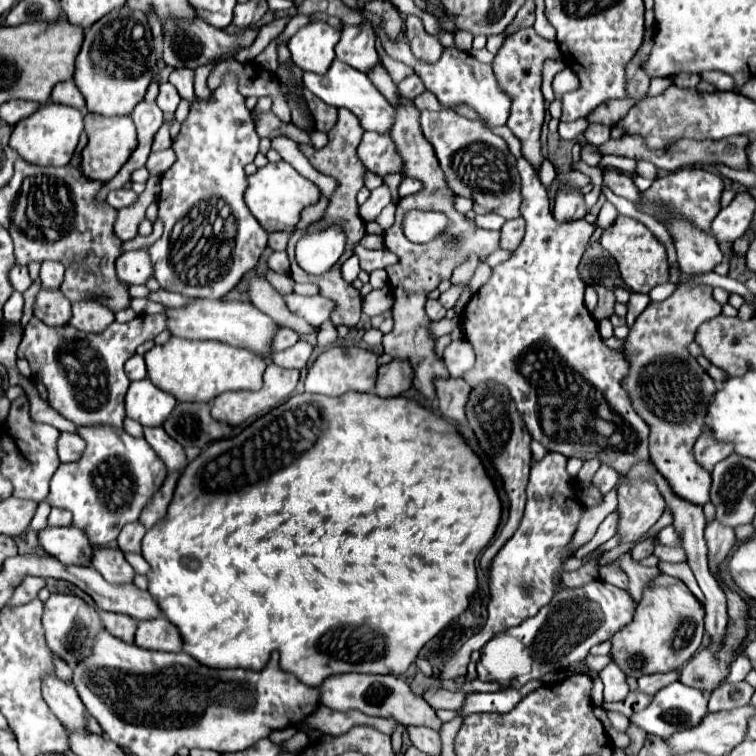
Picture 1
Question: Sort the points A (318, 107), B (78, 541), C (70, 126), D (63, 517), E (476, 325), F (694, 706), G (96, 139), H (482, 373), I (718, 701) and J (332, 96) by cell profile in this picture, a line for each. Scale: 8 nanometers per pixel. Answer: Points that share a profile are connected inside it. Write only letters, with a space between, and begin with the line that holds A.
A
B
C
D
E H
F
G
I
J

